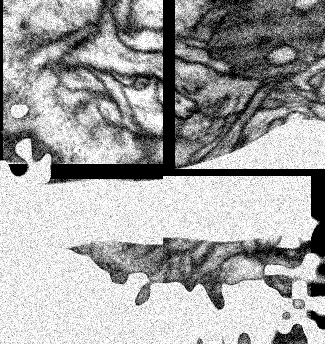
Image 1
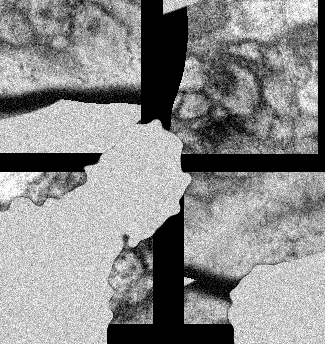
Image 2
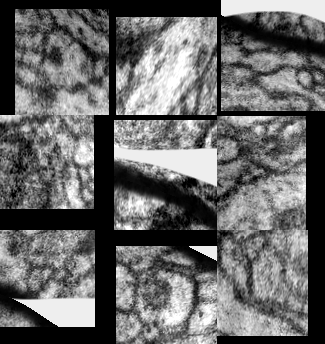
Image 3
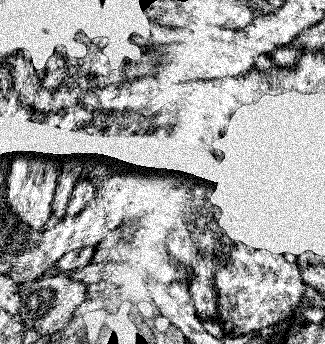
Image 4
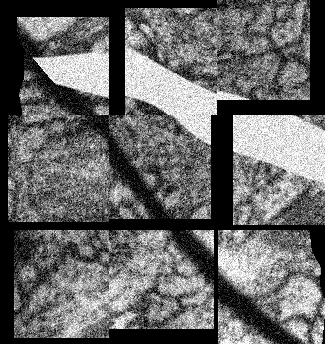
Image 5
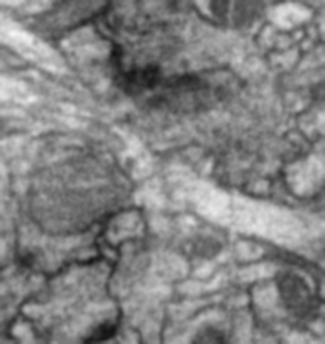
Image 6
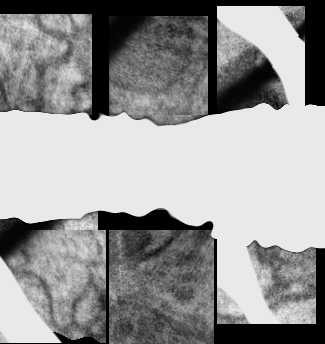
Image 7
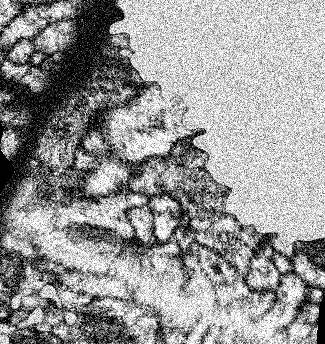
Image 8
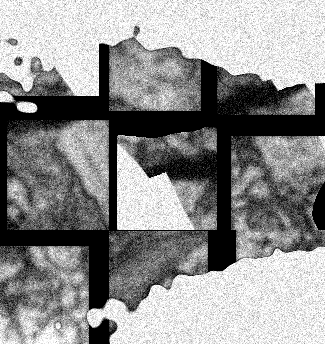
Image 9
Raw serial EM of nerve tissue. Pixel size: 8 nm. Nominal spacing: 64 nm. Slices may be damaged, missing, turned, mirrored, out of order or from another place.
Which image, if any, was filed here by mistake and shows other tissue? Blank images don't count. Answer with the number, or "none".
1

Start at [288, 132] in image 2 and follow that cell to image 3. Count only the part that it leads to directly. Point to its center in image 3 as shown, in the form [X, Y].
[206, 314]

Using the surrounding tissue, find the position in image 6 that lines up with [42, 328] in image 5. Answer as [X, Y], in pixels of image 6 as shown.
[54, 315]

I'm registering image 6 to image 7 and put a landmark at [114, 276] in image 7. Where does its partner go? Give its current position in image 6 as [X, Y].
[234, 42]

